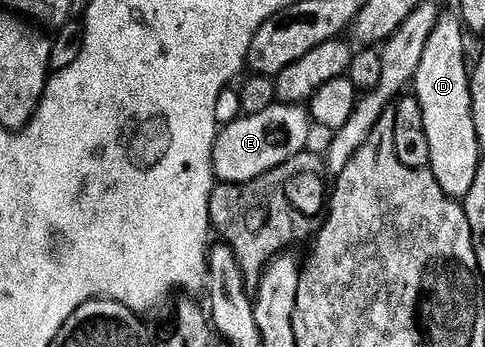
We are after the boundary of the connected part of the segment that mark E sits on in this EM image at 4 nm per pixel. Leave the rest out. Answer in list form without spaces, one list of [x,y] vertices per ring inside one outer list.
[[[275,103],[268,111],[256,115],[241,115],[234,122],[221,126],[214,140],[212,167],[215,182],[223,185],[243,185],[307,152],[312,122],[301,105]]]

